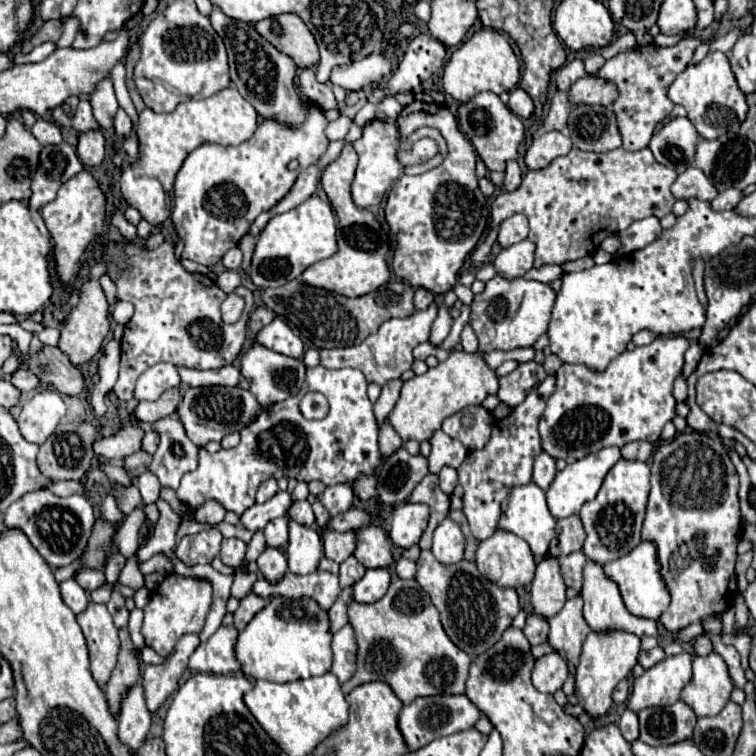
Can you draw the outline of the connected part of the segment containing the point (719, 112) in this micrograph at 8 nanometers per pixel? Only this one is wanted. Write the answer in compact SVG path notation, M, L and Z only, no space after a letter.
M711 51L705 55L703 61L689 65L683 73L677 75L677 79L669 87L669 99L687 111L687 119L695 125L697 133L703 139L717 139L719 135L733 131L739 131L739 125L747 117L747 101L745 93L739 89L735 75L731 71L731 65L721 51Z

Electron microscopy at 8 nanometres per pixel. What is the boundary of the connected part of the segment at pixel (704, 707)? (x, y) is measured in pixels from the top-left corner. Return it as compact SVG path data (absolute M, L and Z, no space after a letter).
M721 655L693 659L693 679L681 691L681 699L697 713L697 717L717 715L733 691L727 663Z

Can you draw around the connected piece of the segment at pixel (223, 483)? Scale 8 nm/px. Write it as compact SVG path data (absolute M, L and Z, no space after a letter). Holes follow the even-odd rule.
M307 369L301 393L281 403L267 407L257 421L241 431L241 443L233 449L209 453L201 449L199 467L181 479L177 497L191 509L197 509L207 499L219 501L225 509L241 515L255 503L257 487L271 477L295 477L297 481L323 481L325 485L351 483L361 475L371 475L381 465L377 441L379 425L373 413L373 403L367 397L367 379L359 369ZM309 391L325 391L331 399L331 409L323 419L305 419L299 411L299 401Z

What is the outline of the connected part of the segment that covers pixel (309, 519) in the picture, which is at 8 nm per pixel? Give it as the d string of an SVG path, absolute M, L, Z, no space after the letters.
M297 501L297 503L293 503L291 509L287 511L287 515L291 519L295 519L297 523L305 525L305 527L311 527L315 523L315 515L313 515L313 509L311 509L309 501Z

